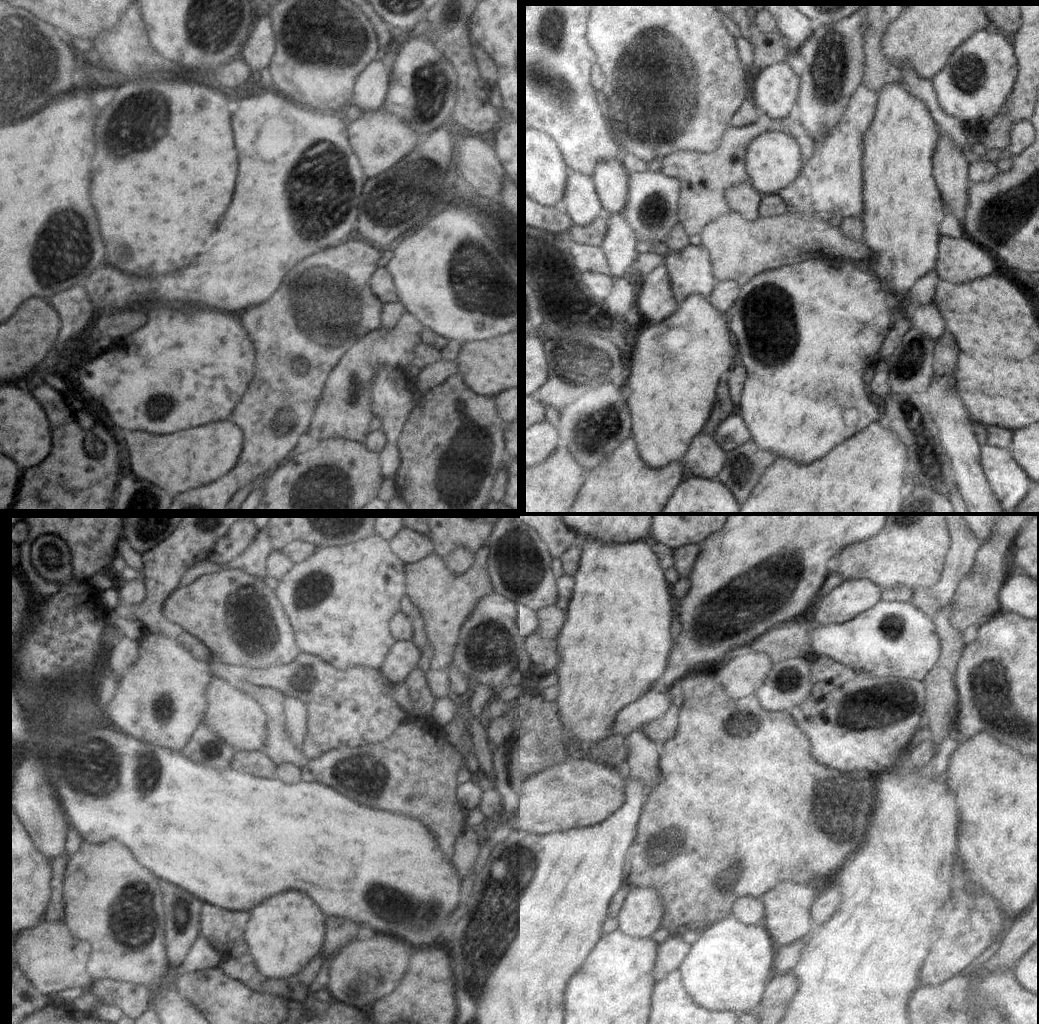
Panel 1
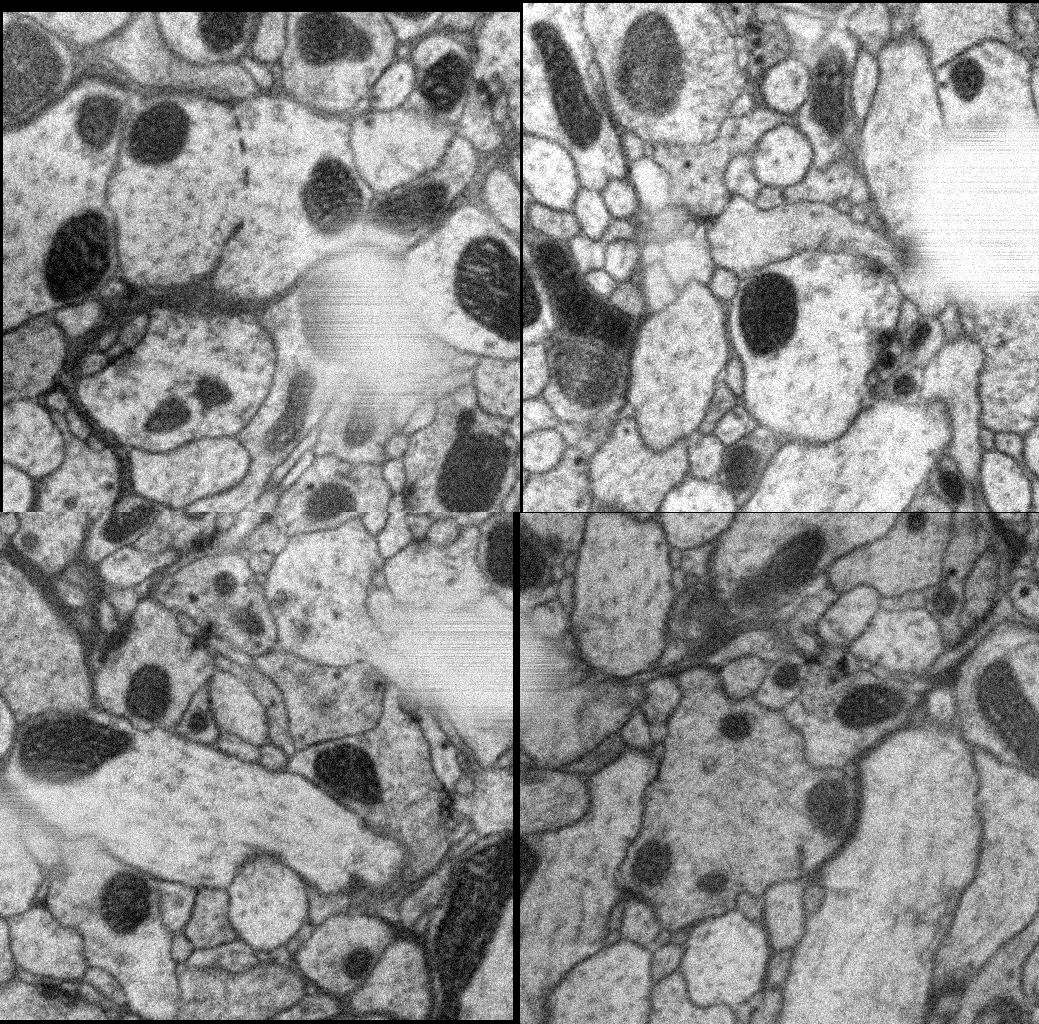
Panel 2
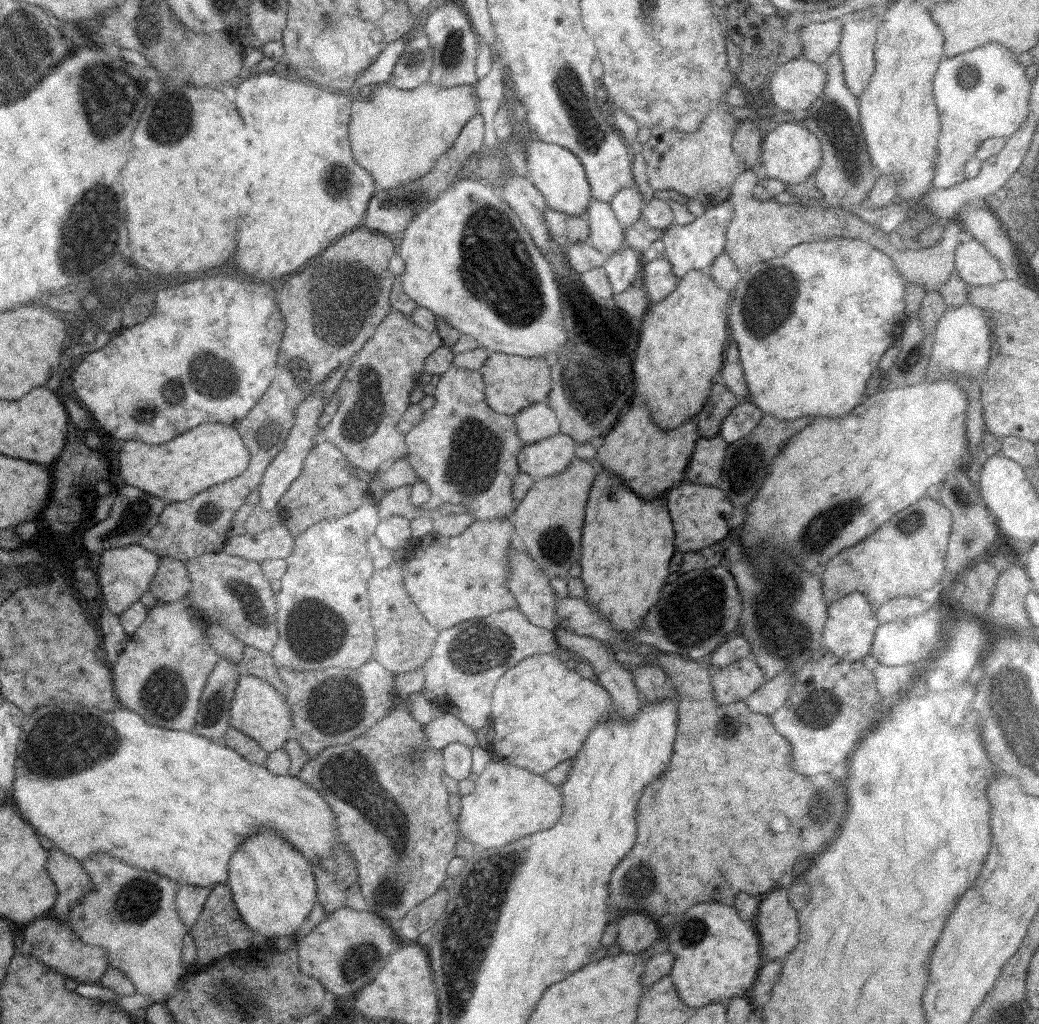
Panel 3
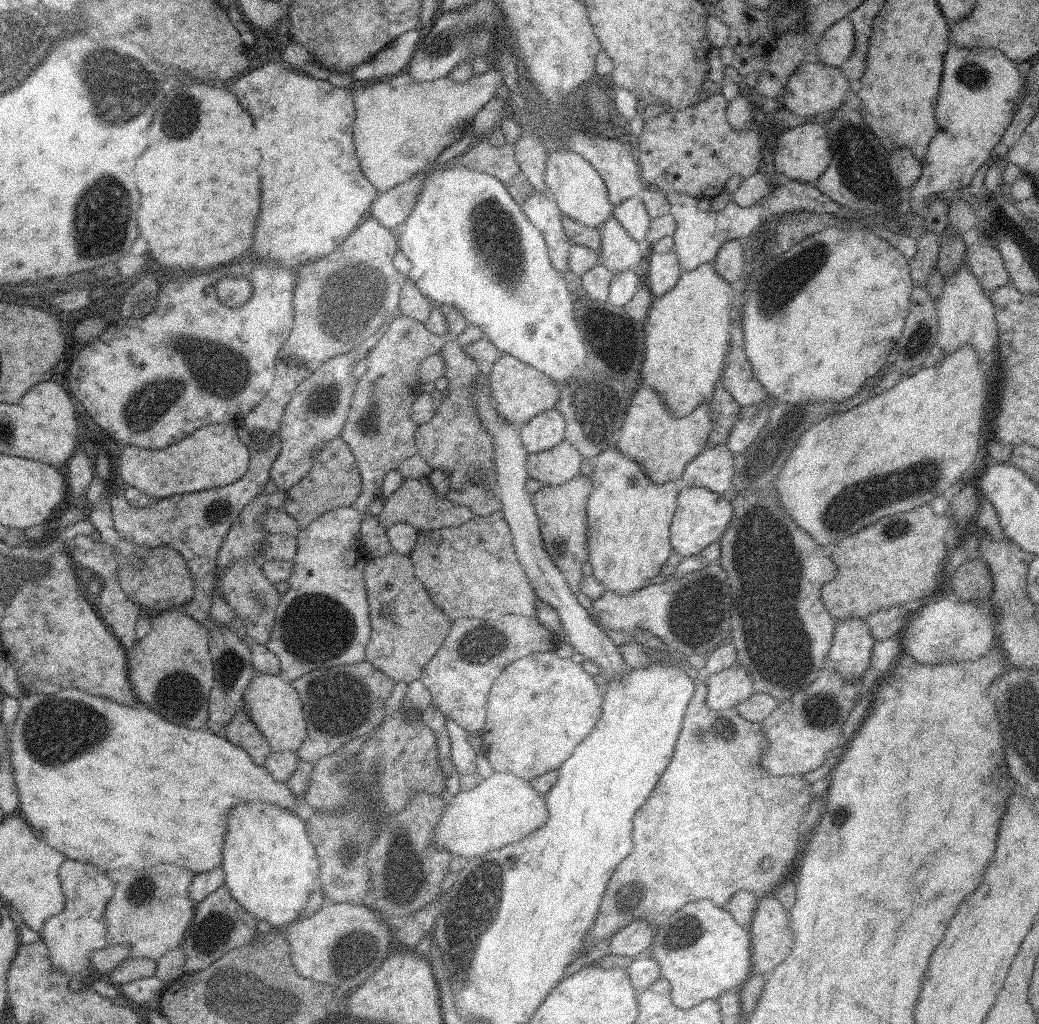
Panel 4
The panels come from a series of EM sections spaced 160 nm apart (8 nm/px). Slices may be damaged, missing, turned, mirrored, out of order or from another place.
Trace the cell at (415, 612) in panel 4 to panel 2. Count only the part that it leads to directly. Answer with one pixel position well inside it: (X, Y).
(383, 608)

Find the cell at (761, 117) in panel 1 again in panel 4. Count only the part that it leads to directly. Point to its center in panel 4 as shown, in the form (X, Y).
(693, 153)

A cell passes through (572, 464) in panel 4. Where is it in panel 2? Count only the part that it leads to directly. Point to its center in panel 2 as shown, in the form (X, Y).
(542, 451)

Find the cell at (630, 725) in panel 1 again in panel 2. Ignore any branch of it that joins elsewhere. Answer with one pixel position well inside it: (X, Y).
(569, 723)

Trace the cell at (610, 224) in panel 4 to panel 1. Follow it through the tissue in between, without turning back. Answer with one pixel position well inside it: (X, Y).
(581, 201)

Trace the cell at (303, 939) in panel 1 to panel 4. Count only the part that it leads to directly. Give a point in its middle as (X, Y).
(269, 863)

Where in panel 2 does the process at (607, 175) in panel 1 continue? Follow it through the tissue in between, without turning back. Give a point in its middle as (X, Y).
(621, 199)

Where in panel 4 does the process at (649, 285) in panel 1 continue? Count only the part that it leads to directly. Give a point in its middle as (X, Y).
(665, 270)

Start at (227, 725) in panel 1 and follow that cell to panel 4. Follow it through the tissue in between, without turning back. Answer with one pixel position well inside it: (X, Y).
(275, 707)

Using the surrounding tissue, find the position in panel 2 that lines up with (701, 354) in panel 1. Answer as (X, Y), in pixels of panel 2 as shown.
(698, 350)

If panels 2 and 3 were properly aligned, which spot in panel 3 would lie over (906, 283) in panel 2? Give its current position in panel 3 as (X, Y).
(903, 281)

